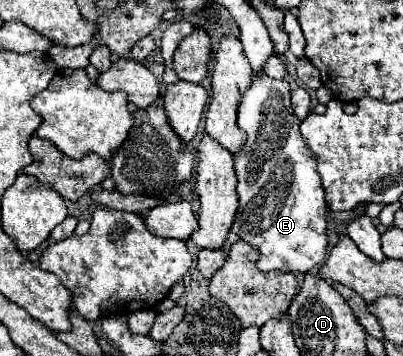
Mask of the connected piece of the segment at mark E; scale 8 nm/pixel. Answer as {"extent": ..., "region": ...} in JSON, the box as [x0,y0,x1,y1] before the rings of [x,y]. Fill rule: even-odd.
{"extent":[232,79,328,273],"region":[[[256,79],[244,93],[238,107],[238,127],[248,133],[248,141],[238,155],[234,155],[234,169],[238,175],[238,197],[240,207],[232,231],[240,239],[248,241],[260,251],[258,269],[260,271],[280,271],[280,273],[306,273],[312,267],[324,263],[328,251],[328,225],[326,225],[326,201],[324,189],[316,171],[316,161],[310,149],[304,145],[300,135],[300,119],[294,115],[290,105],[290,87],[286,81],[276,79]]]}

